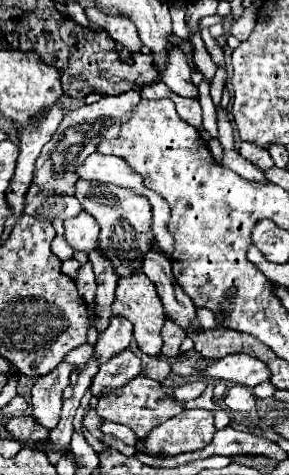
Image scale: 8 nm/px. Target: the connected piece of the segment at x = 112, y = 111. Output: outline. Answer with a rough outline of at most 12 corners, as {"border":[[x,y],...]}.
{"border":[[141,89],[69,111],[33,183],[73,195],[75,169],[141,101]]}

